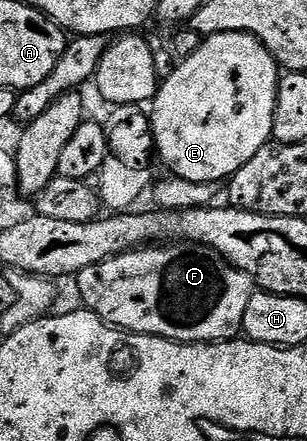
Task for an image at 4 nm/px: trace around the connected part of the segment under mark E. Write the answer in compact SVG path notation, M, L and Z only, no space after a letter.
M224 32L203 37L200 48L192 56L181 59L170 78L161 79L158 95L148 117L154 135L157 157L176 178L193 182L225 183L236 171L244 168L260 148L274 137L274 113L278 99L280 67L256 36L244 32Z

